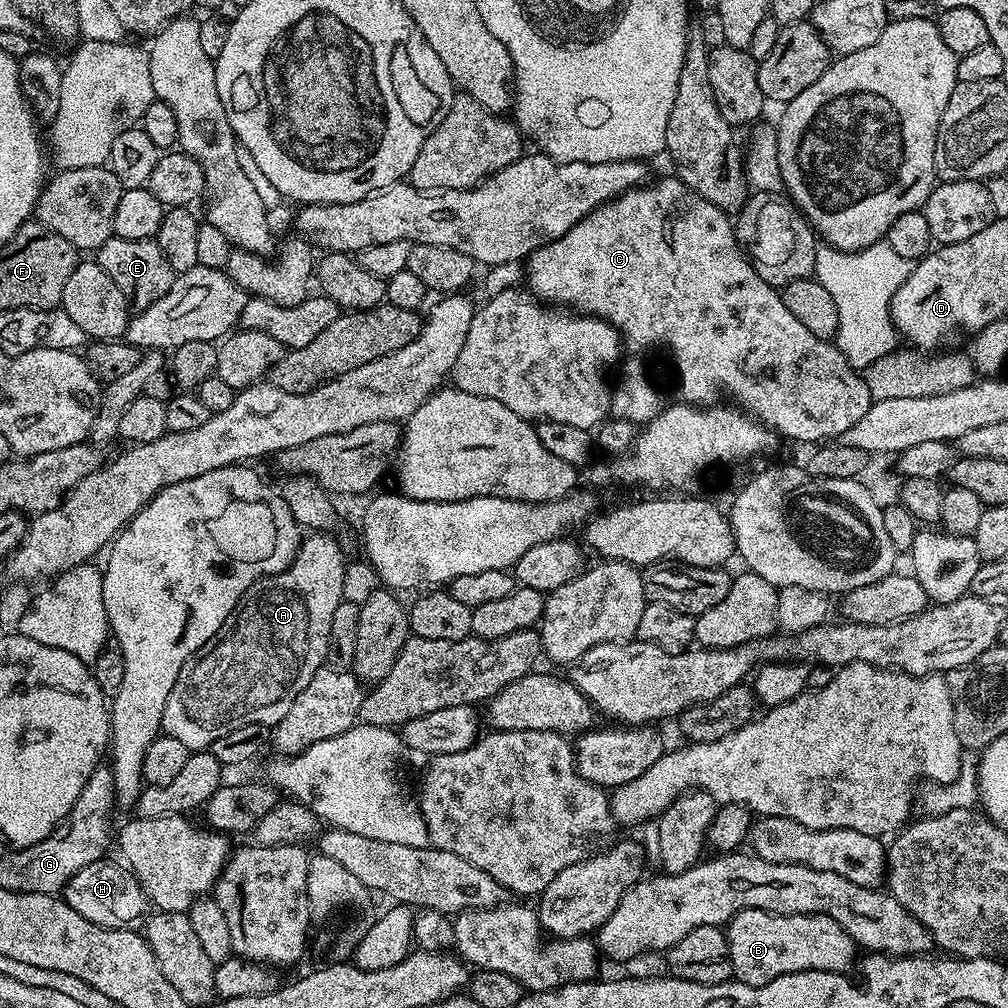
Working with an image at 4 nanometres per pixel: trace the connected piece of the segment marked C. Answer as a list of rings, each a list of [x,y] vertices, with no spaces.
[[[669,174],[665,180],[654,180],[641,184],[639,188],[632,188],[610,202],[598,206],[593,212],[583,216],[574,226],[570,226],[570,230],[566,230],[562,238],[552,240],[549,244],[534,250],[526,261],[527,291],[545,305],[559,306],[586,316],[596,316],[599,320],[612,324],[620,333],[621,341],[627,347],[629,344],[632,350],[652,348],[655,344],[668,348],[673,362],[676,363],[676,372],[680,375],[679,399],[685,404],[712,406],[719,401],[716,400],[719,396],[732,396],[733,405],[743,408],[749,416],[772,429],[773,433],[780,435],[781,432],[792,440],[832,442],[846,430],[850,430],[850,426],[854,426],[854,422],[858,422],[858,418],[862,418],[862,414],[866,414],[866,410],[874,402],[863,375],[853,368],[852,363],[841,354],[835,343],[810,334],[810,330],[806,330],[806,326],[802,326],[802,322],[798,322],[798,318],[794,318],[794,314],[786,310],[786,302],[782,302],[779,291],[756,273],[752,261],[740,247],[740,242],[736,238],[734,220],[729,213],[714,206],[714,202],[706,202],[706,198],[690,190],[690,186],[686,186],[675,175]]]

